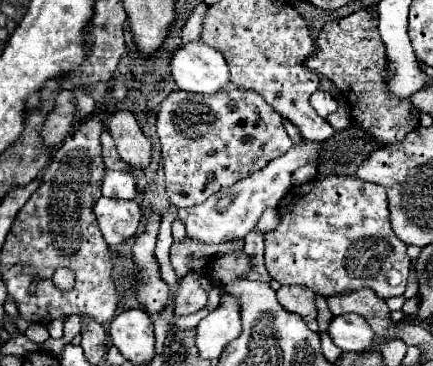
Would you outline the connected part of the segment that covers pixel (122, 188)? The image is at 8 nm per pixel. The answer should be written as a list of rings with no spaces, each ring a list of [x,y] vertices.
[[[106,170],[104,180],[102,180],[102,196],[134,200],[136,194],[138,194],[136,192],[136,180],[134,180],[132,172]]]

